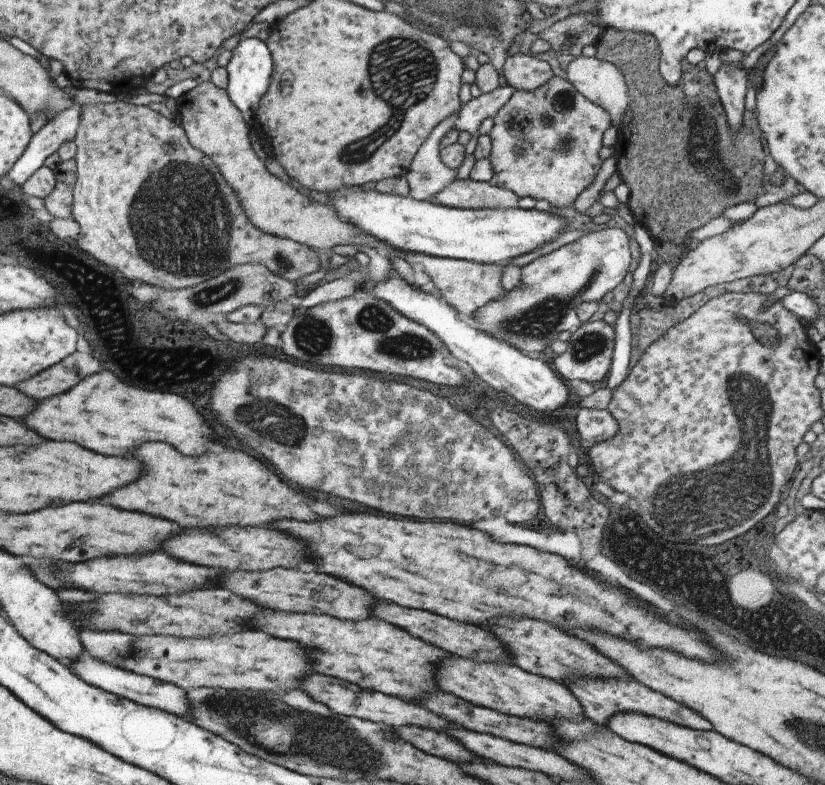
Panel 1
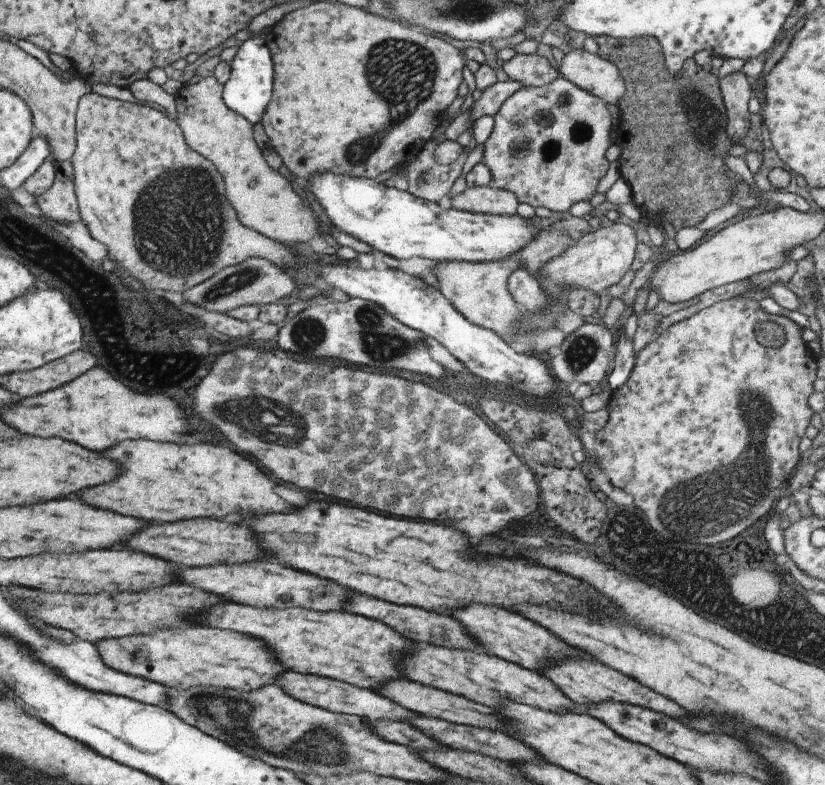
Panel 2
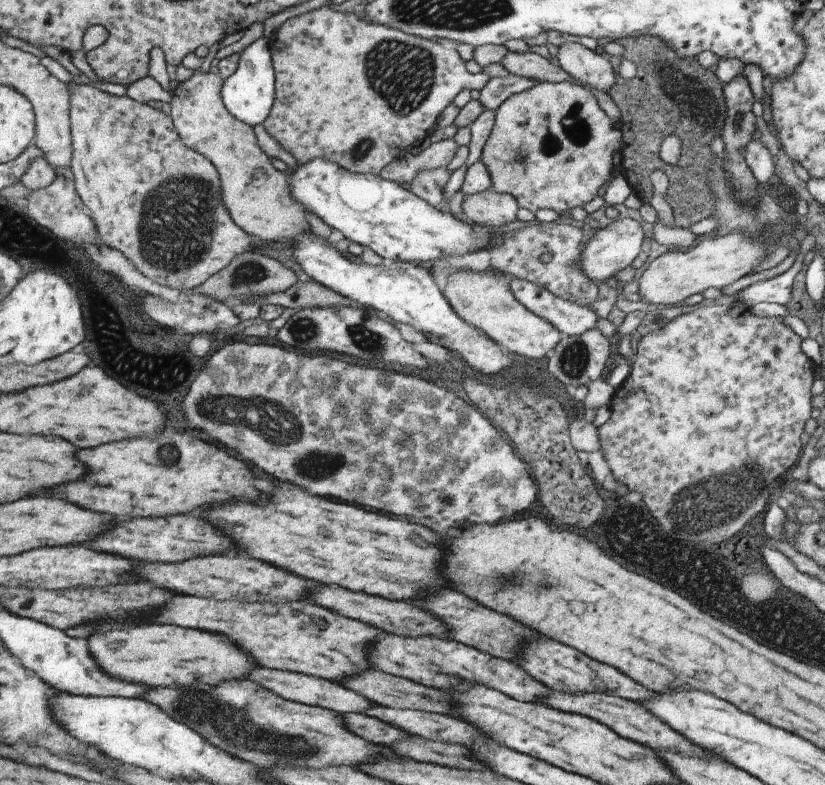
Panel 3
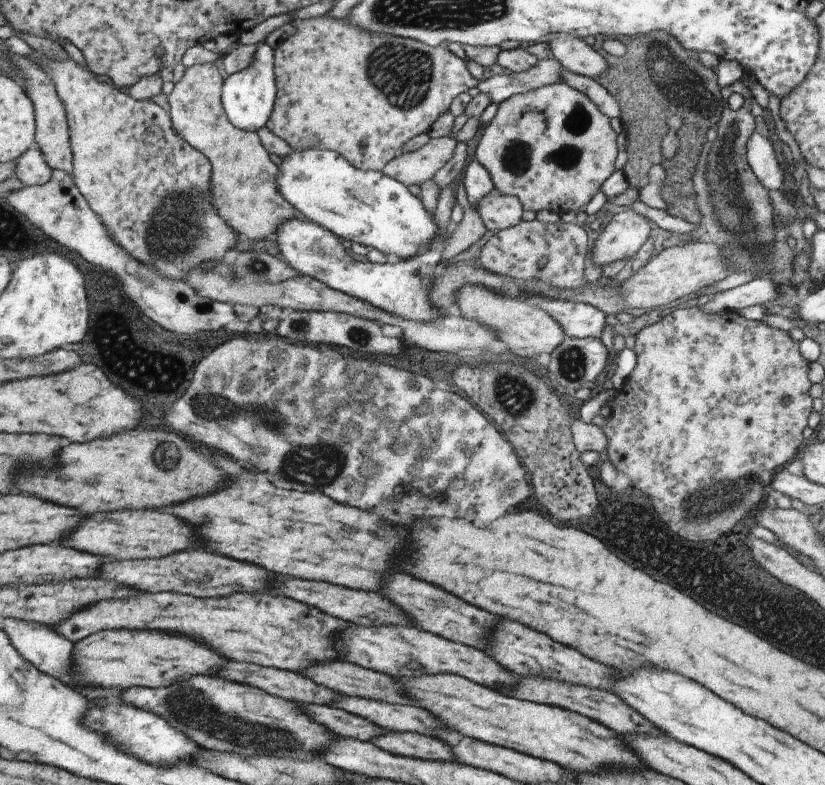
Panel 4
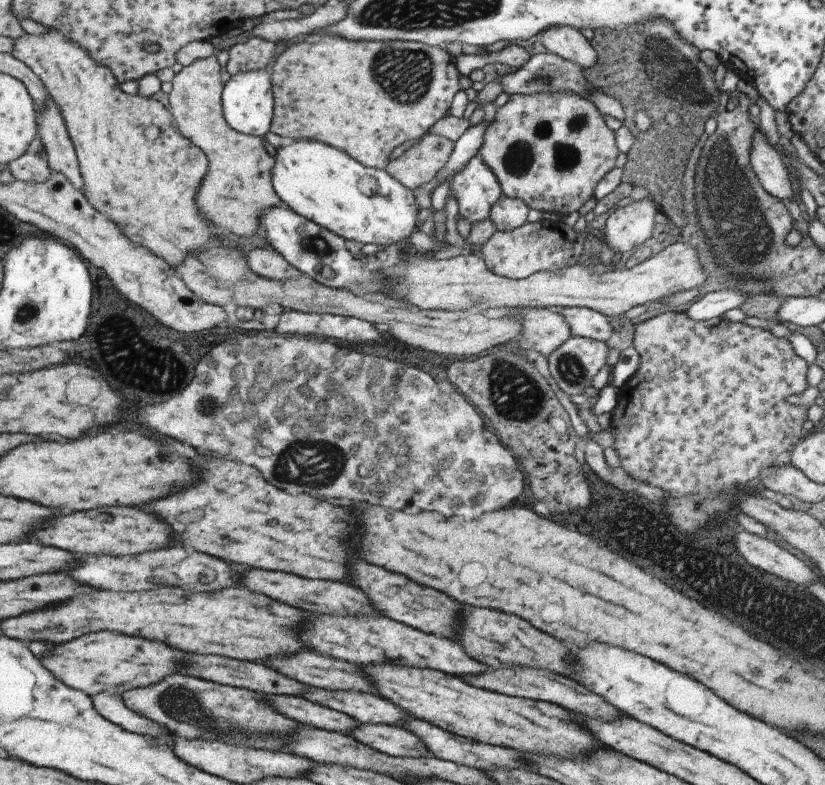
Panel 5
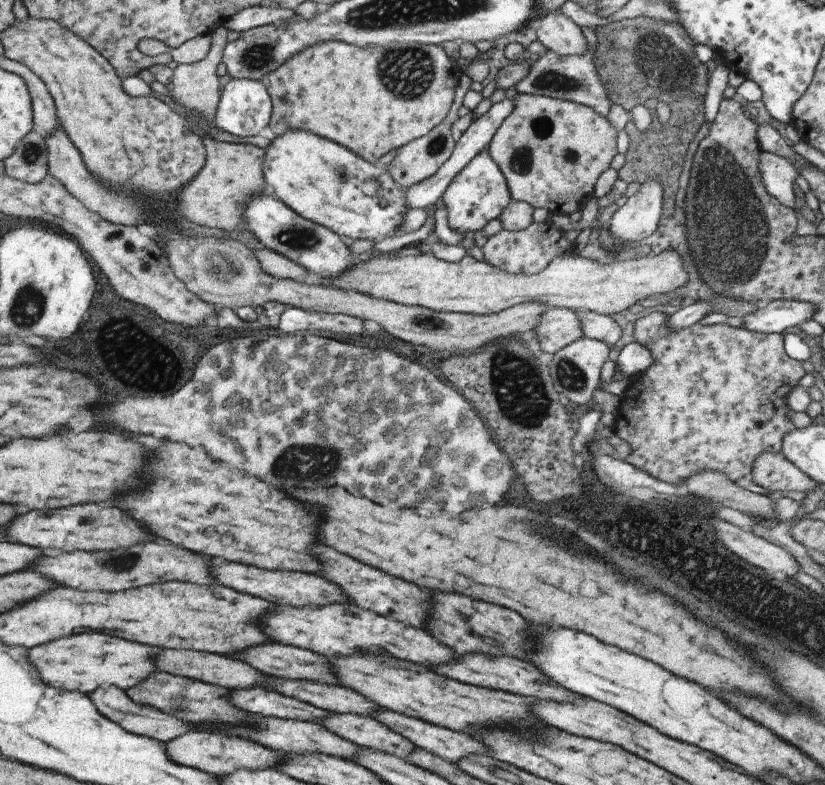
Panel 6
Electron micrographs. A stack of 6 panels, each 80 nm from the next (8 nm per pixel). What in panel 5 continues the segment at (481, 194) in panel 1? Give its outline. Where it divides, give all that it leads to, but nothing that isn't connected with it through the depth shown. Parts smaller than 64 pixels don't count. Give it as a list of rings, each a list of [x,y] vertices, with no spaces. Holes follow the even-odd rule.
[[[501,195],[489,210],[487,219],[493,222],[495,231],[511,231],[525,224],[529,208],[521,200]]]

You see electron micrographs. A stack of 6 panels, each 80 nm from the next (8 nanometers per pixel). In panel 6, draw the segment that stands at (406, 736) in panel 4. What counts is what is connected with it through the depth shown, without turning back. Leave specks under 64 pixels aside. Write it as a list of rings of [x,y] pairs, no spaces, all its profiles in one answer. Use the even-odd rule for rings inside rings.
[[[328,712],[328,716],[317,724],[361,748],[404,760],[417,748],[410,740],[371,717]]]

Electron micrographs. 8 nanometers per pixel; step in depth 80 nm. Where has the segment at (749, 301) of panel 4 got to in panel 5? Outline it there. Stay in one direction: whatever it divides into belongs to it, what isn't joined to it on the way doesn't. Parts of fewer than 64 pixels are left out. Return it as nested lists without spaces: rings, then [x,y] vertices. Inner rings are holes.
[[[726,288],[711,291],[710,293],[705,292],[684,313],[694,321],[709,320],[721,317],[724,312],[731,308],[740,307],[747,299],[748,294],[737,288]]]

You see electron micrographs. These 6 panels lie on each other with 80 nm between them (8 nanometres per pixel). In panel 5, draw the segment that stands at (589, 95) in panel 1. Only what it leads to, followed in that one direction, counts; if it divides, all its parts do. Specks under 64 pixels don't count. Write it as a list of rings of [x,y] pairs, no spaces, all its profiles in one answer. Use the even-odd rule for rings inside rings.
[[[551,27],[541,33],[541,42],[547,53],[575,63],[580,69],[592,68],[598,62],[595,49],[579,31],[571,27]]]

